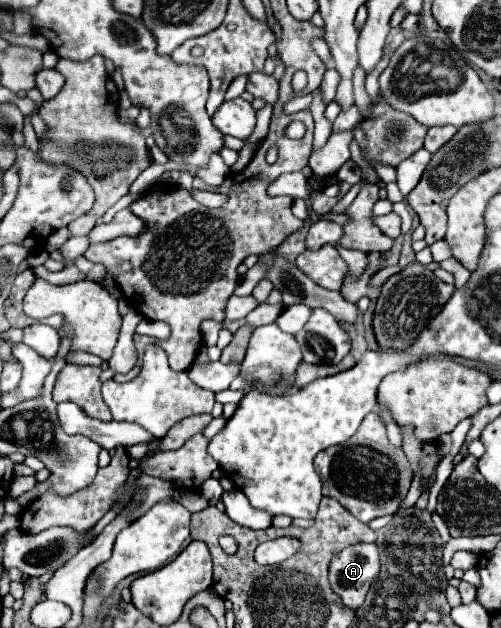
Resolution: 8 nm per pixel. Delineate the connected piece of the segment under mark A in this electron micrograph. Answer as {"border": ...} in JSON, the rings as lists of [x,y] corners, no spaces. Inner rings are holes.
{"border":[[[355,544],[333,556],[329,566],[329,584],[341,596],[347,608],[357,610],[369,586],[379,574],[377,544]]]}

